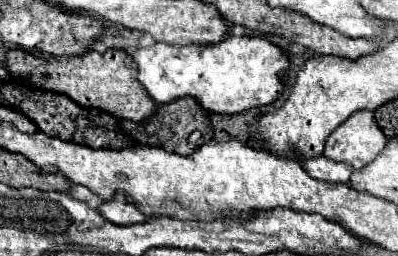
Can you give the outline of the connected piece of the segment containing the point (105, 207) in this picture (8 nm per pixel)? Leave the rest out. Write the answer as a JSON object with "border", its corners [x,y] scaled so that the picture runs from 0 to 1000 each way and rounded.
{"border":[[[294,758],[284,781],[254,797],[249,828],[284,875],[344,875],[364,867],[364,836],[354,836],[334,797],[314,781],[314,758]]]}

